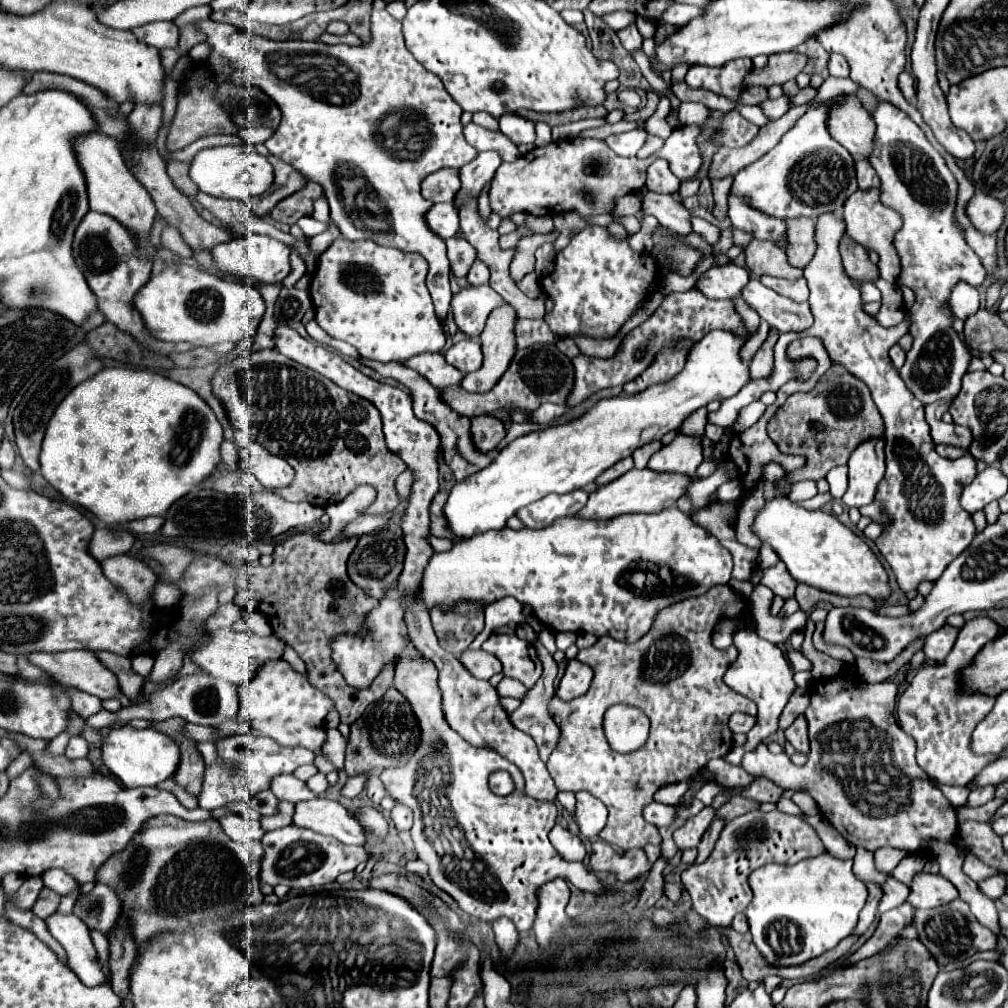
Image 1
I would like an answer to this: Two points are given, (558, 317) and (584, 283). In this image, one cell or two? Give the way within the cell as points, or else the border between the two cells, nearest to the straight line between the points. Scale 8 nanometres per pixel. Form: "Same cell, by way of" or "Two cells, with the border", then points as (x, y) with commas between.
Same cell, by way of (560, 310)

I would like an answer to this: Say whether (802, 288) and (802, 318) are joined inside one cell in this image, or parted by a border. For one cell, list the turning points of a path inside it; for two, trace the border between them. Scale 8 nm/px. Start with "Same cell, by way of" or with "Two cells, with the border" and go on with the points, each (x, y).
Two cells, with the border (759, 278), (760, 283), (763, 283), (766, 287), (773, 289), (784, 297), (789, 297), (797, 302), (808, 302)

